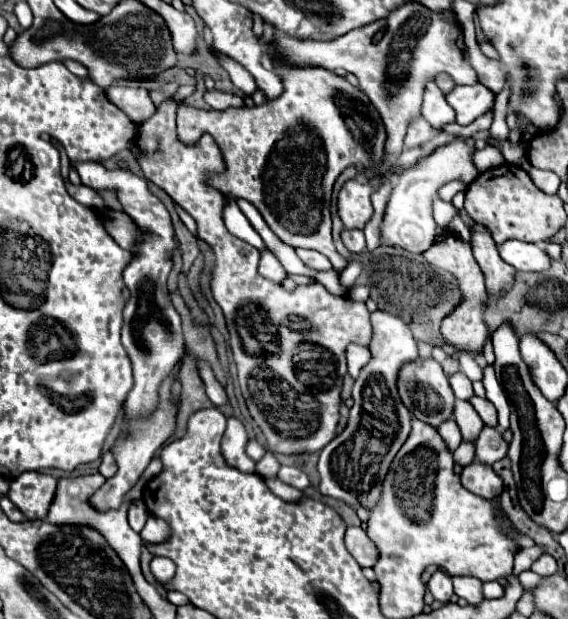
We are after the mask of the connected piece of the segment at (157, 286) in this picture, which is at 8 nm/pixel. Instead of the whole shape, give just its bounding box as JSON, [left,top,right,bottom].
[76,162,186,436]

